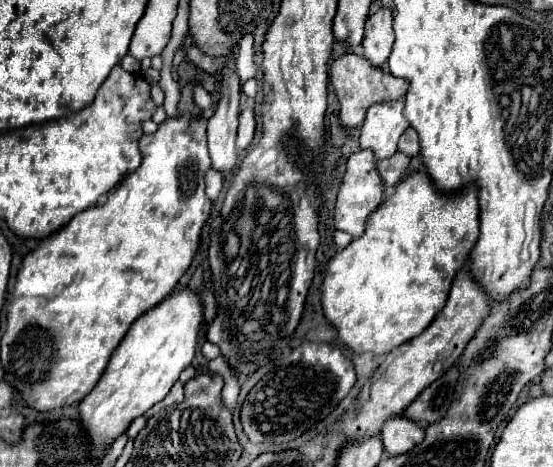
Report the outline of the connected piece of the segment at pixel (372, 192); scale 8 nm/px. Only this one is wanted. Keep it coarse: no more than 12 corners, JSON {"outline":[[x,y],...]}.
{"outline":[[357,151],[337,193],[335,227],[359,237],[383,201],[371,151]]}

